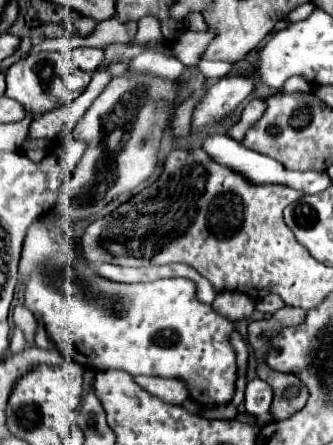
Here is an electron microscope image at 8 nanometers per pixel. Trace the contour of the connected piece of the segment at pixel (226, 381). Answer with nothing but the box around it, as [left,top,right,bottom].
[19,217,237,409]

